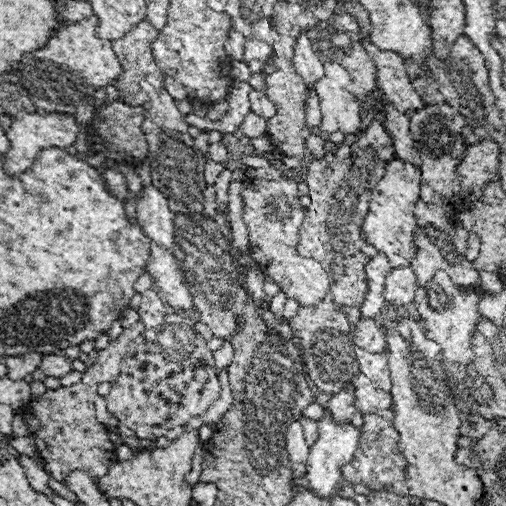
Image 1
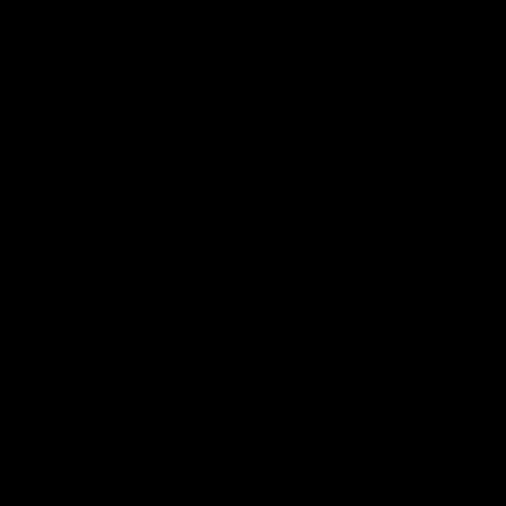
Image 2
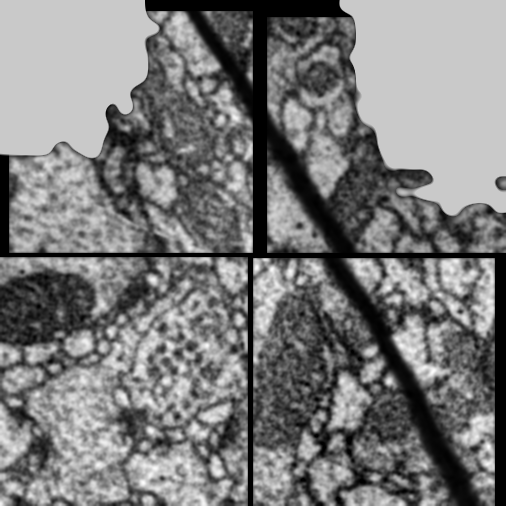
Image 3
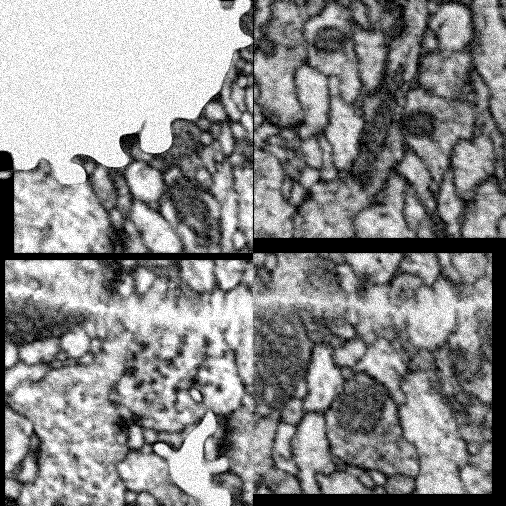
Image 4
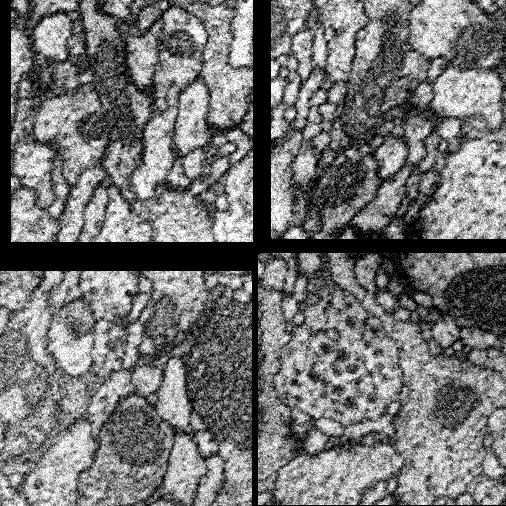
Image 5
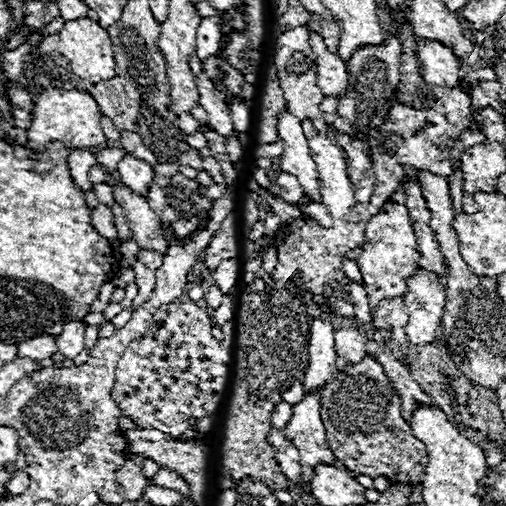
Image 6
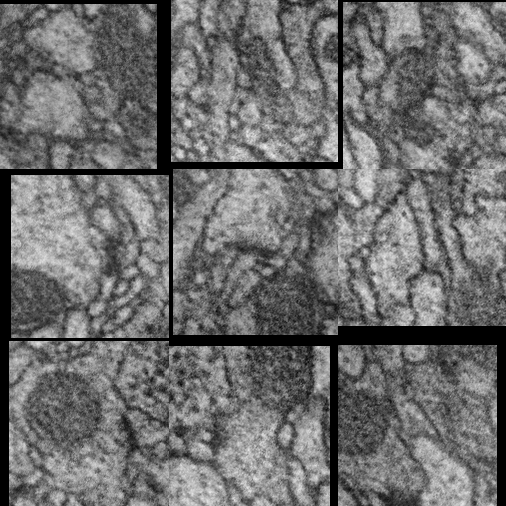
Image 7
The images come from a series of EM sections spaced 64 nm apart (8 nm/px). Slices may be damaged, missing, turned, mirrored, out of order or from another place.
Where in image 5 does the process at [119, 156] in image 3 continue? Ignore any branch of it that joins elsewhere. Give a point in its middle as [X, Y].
[427, 182]

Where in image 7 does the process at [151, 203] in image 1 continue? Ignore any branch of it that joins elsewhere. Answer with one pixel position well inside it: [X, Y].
[109, 154]

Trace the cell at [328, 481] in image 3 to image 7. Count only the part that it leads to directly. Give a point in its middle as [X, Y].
[309, 429]

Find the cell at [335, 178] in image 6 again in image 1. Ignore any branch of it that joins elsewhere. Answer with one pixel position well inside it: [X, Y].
[341, 110]

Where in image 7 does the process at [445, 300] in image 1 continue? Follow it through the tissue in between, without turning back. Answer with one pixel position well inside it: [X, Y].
[426, 289]

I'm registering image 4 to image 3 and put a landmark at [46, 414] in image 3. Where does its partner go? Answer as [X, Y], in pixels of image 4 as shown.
[41, 416]

